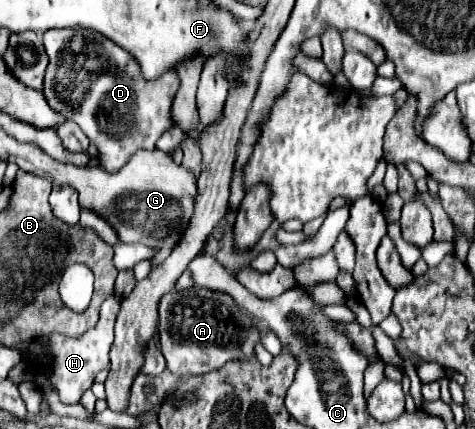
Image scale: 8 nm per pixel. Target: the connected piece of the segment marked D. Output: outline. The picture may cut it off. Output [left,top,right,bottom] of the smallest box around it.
[42,29,178,171]

